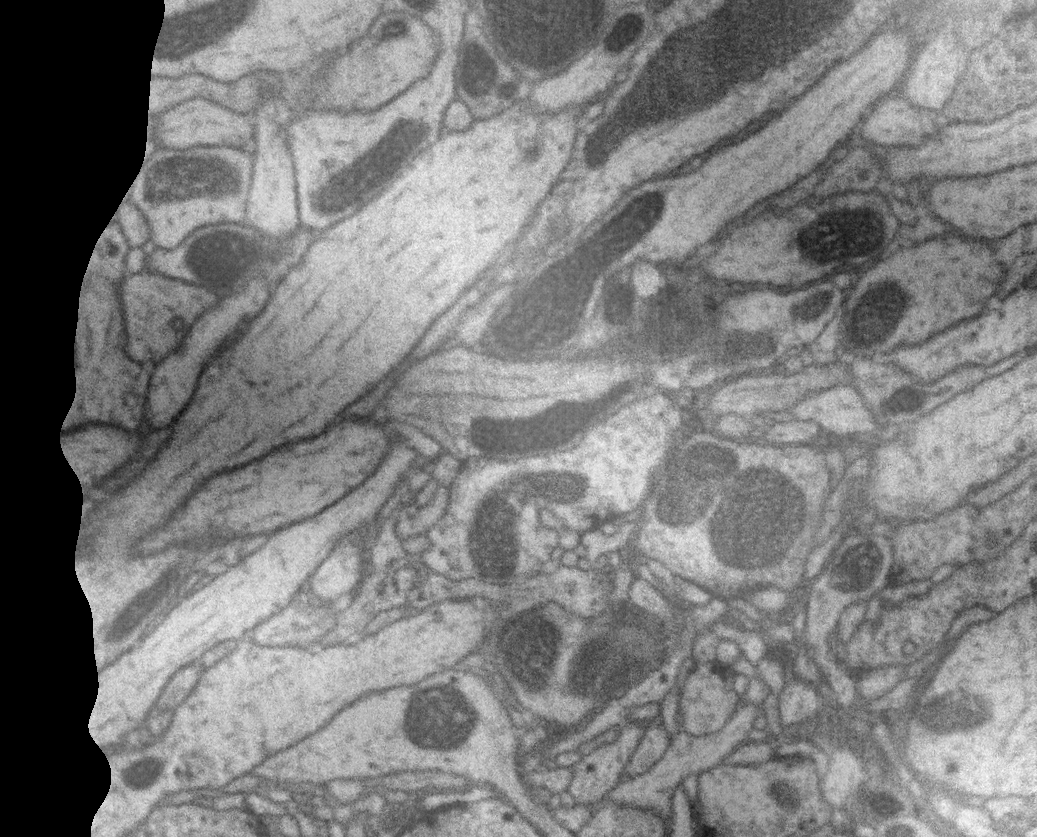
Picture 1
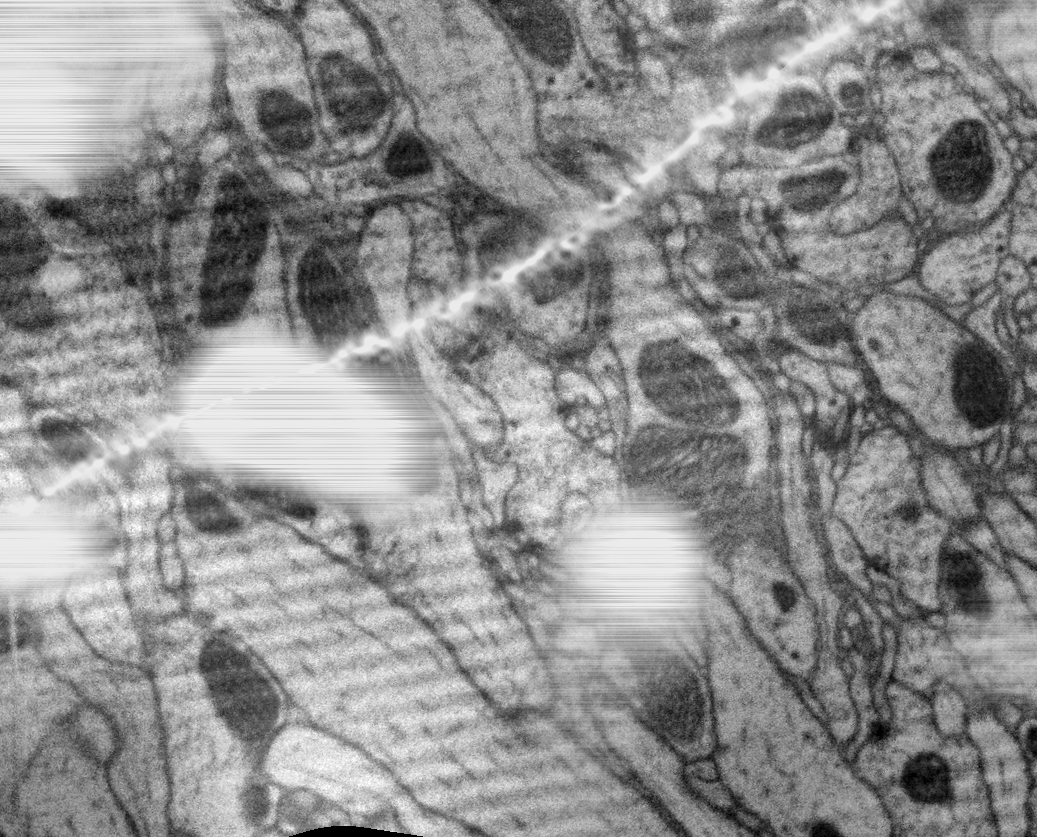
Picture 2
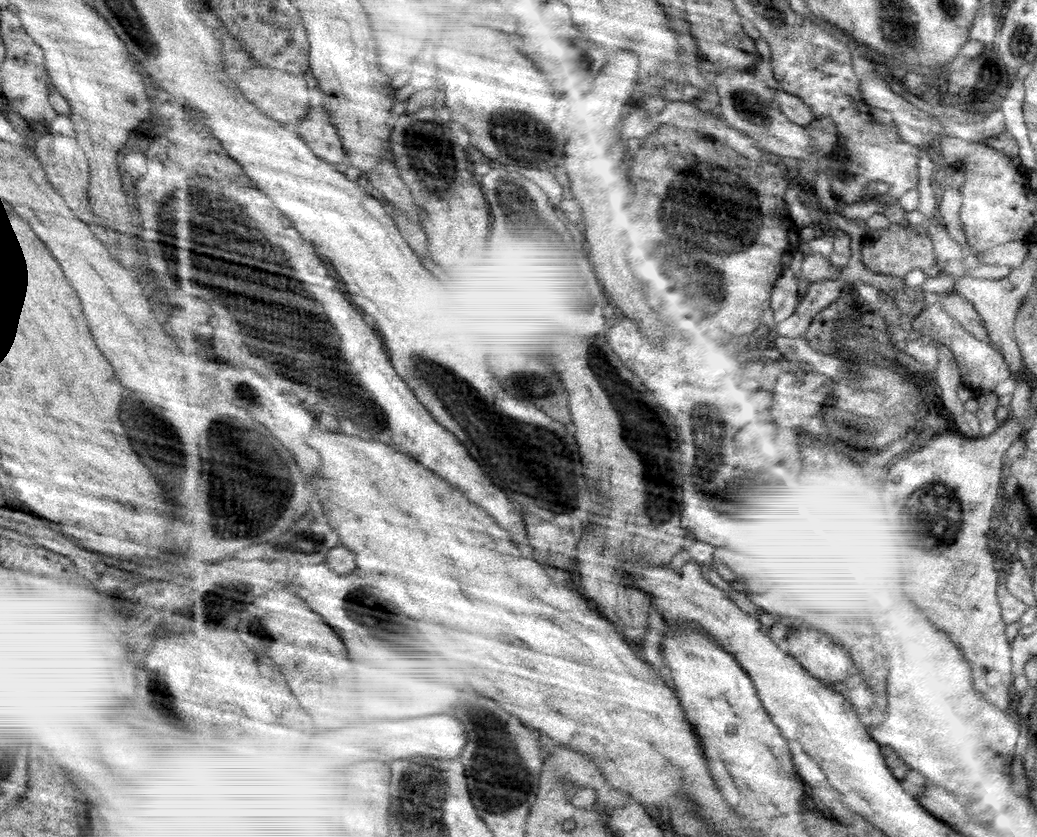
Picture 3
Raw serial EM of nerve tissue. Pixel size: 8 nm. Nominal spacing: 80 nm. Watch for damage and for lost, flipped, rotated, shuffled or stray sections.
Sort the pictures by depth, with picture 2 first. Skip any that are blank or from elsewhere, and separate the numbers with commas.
2, 1, 3

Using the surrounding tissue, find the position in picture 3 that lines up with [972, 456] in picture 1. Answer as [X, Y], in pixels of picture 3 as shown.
[636, 4]

